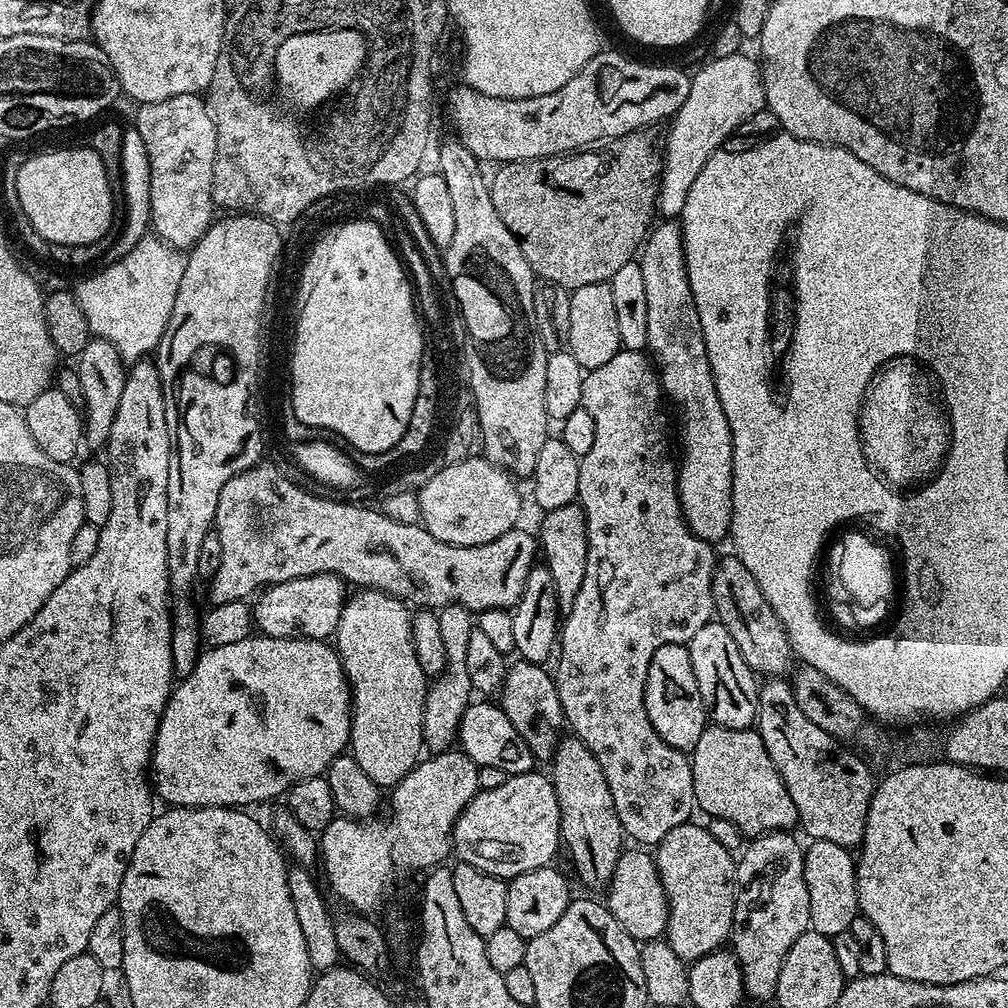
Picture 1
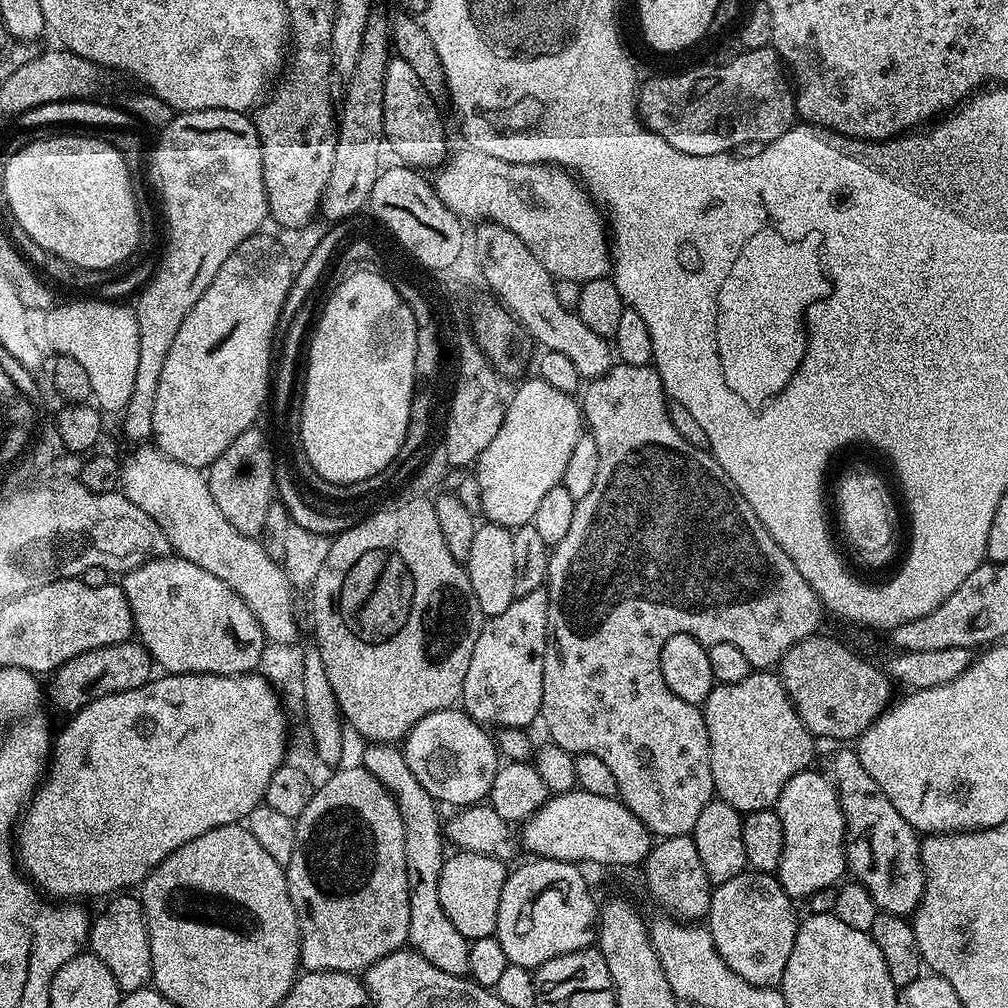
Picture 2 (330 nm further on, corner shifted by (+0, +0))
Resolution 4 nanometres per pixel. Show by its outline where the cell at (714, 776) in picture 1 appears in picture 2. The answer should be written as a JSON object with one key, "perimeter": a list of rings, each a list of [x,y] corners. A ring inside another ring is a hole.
{"perimeter":[[[754,670],[749,676],[742,678],[742,682],[716,684],[713,687],[712,693],[704,699],[702,711],[708,737],[710,738],[710,774],[714,778],[714,786],[716,787],[715,795],[730,806],[734,806],[734,810],[738,810],[741,814],[757,812],[763,808],[772,808],[778,797],[782,794],[782,786],[786,786],[786,782],[790,782],[790,778],[794,778],[794,774],[805,771],[811,765],[808,763],[812,760],[813,734],[802,722],[802,718],[792,704],[792,697],[788,695],[788,691],[784,688],[784,684],[780,681],[780,677],[775,671]]]}

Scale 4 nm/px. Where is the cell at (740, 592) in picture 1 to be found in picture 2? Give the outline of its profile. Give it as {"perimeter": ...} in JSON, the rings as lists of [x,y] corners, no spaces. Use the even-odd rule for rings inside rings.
{"perimeter":[[[824,635],[808,636],[796,645],[790,646],[778,663],[778,675],[788,695],[792,697],[796,712],[804,725],[811,730],[813,737],[855,741],[884,713],[885,708],[889,707],[893,699],[894,685],[877,665],[875,668],[870,661],[863,660],[859,656],[859,651],[851,652],[842,641],[831,640]]]}

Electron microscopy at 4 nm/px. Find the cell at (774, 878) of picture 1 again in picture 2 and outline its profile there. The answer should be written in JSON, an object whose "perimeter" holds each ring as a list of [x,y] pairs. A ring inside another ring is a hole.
{"perimeter":[[[812,771],[794,774],[794,778],[782,786],[782,794],[774,805],[782,822],[782,858],[774,875],[794,902],[807,901],[818,890],[839,885],[845,879],[848,866],[844,849],[844,836],[848,831],[836,785],[825,773],[823,776]]]}

